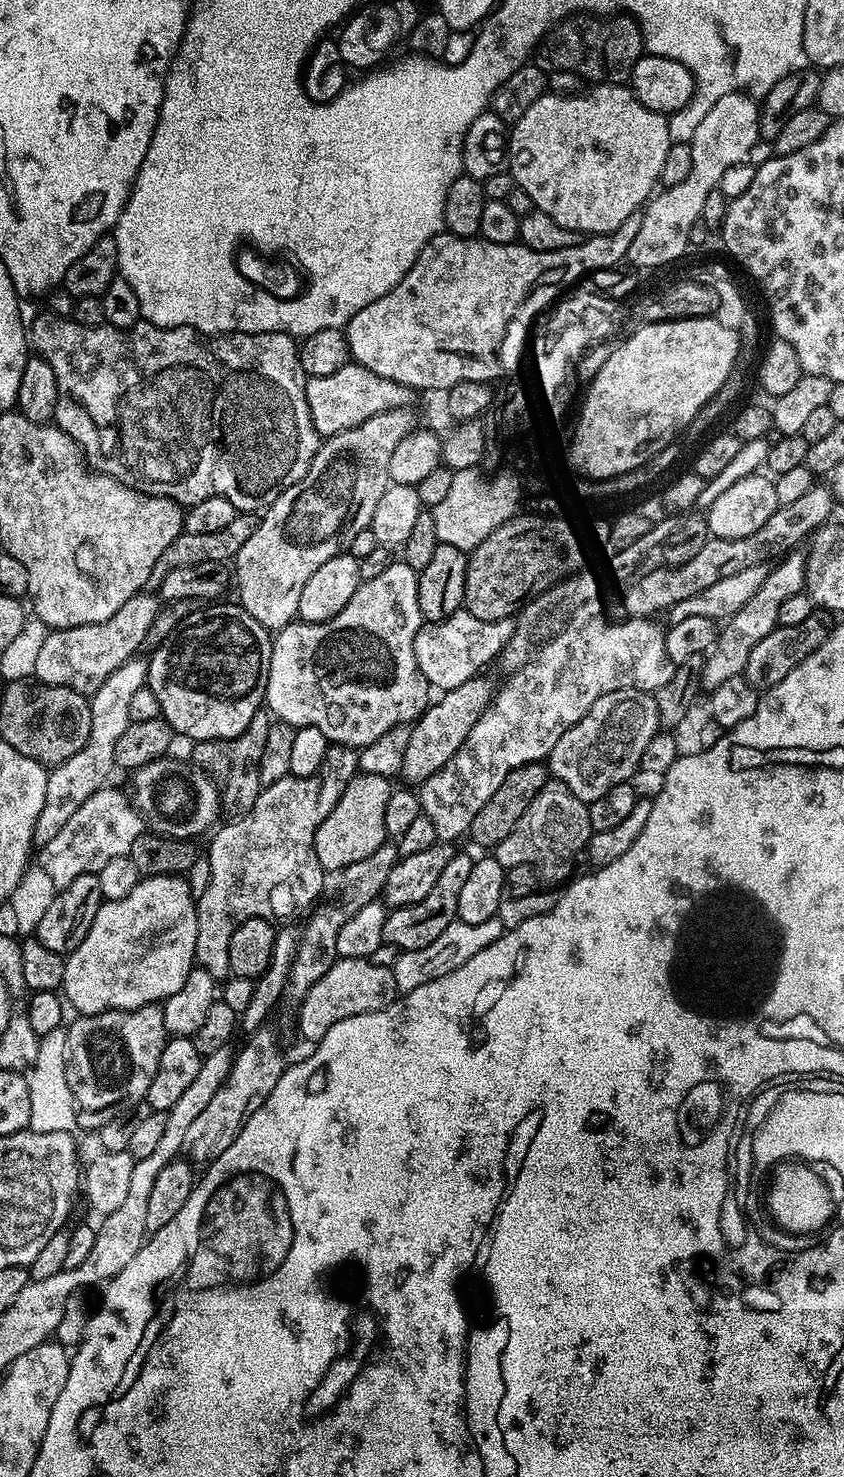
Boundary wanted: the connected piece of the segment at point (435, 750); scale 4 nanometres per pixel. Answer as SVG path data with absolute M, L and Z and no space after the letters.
M477 674L462 682L462 686L447 689L437 704L436 701L429 703L428 709L411 725L406 750L400 759L399 775L405 776L409 780L407 783L412 786L417 786L423 780L431 781L435 772L442 770L442 766L446 766L446 762L458 754L470 730L474 730L474 722L478 722L478 718L488 709L493 695L494 684L484 674Z

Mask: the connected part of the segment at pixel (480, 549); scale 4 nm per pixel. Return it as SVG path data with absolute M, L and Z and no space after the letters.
M517 514L505 524L498 526L468 556L466 584L464 586L463 611L474 614L483 620L507 620L517 615L518 609L533 595L536 583L551 572L556 574L575 574L581 571L584 556L580 553L580 540L572 533L568 524L545 515Z

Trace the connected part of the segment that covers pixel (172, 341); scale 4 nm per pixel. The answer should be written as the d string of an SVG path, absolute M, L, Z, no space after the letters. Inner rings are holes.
M44 312L41 316L36 316L32 320L32 328L30 324L30 344L36 347L35 355L39 359L47 362L51 368L56 371L56 379L58 388L56 394L57 405L62 406L62 416L64 412L65 420L62 416L55 419L55 427L65 432L75 444L79 444L80 451L87 463L91 465L95 471L104 473L105 476L112 476L118 472L124 472L126 478L130 478L130 468L146 474L146 476L155 477L156 480L168 480L169 482L175 476L188 476L190 468L196 468L196 456L198 458L198 468L202 470L202 480L208 486L202 486L202 494L204 500L206 498L214 498L221 496L230 501L233 506L241 513L256 512L268 507L274 502L274 498L278 498L278 494L282 494L282 490L286 490L290 486L294 486L294 482L298 482L306 474L309 464L312 462L312 455L318 447L318 433L316 427L312 425L312 420L308 417L308 403L304 398L305 377L300 371L300 358L298 355L298 344L293 337L288 336L285 332L225 332L223 334L205 334L195 331L192 340L183 340L183 348L180 348L180 328L159 328L147 322L139 322L132 328L113 328L111 326L88 327L86 325L76 324L75 321L67 315L55 316L52 312ZM70 392L74 396L82 396L84 400L92 400L88 402L88 406L98 406L100 402L104 404L106 400L106 408L102 408L102 412L106 412L106 416L116 416L116 424L110 422L102 422L96 416L92 416L92 412L84 412L84 404L76 404L76 400L72 400ZM155 467L169 468L169 476L159 477L155 471Z

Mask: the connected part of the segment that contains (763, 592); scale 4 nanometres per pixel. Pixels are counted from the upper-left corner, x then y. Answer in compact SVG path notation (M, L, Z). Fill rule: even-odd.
M794 554L785 557L782 563L773 573L765 577L763 586L742 608L738 614L734 614L721 631L716 647L707 653L704 664L704 684L708 690L716 689L724 682L730 682L730 678L741 675L747 669L750 656L756 646L768 634L778 627L778 610L782 610L782 602L790 598L790 594L798 594L806 588L806 560L803 555Z

